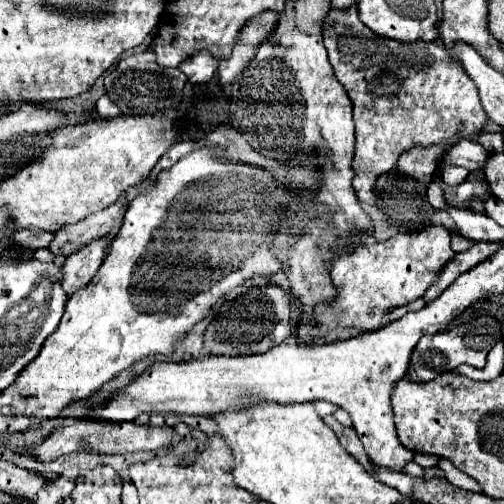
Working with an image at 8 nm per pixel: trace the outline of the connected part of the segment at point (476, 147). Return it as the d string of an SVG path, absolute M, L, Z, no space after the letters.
M458 140L456 144L452 144L446 152L442 162L444 164L456 164L456 166L464 166L470 172L482 170L484 164L488 160L488 152L484 150L482 144L478 144L476 140Z

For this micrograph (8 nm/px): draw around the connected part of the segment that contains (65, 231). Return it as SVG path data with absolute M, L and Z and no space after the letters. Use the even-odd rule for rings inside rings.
M124 196L116 204L104 208L96 214L90 214L88 218L84 218L78 224L62 226L48 244L50 252L54 256L70 256L76 250L80 250L82 246L86 246L88 242L108 236L112 230L112 224L118 220L122 204L124 204Z

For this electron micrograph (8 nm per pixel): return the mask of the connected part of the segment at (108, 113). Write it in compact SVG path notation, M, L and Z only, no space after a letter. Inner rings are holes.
M104 94L98 102L96 102L96 114L100 116L100 118L114 118L114 116L118 116L120 114L120 110L108 100L108 96Z

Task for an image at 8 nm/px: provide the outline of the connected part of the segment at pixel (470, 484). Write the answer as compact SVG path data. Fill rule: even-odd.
M440 460L438 466L444 470L444 476L446 476L446 480L448 480L452 486L462 488L462 490L468 490L468 492L478 492L478 494L482 492L482 490L480 490L480 484L478 484L476 480L472 480L472 476L468 476L468 474L458 470L458 468L454 468L452 462Z

